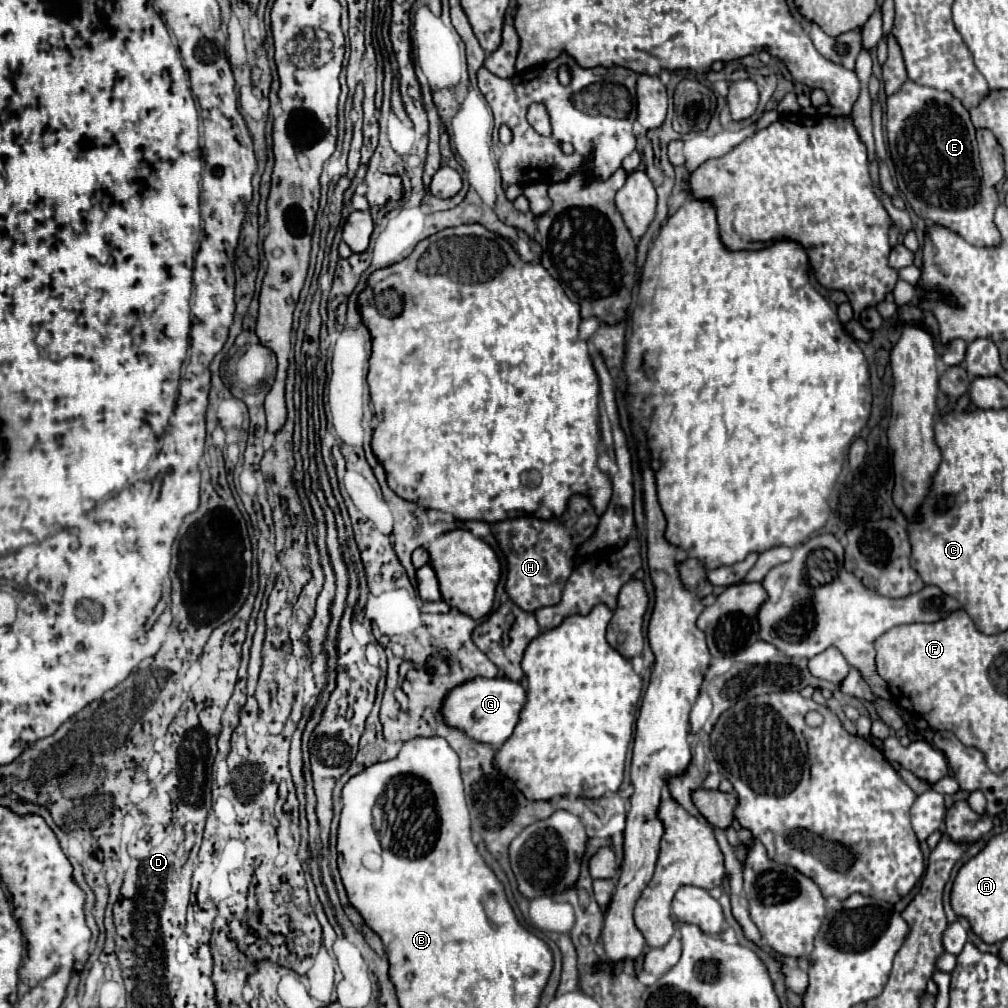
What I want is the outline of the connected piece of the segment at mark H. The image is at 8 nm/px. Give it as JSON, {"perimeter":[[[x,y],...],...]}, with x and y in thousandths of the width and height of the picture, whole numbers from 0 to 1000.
{"perimeter":[[[566,492],[564,504],[559,512],[549,516],[533,516],[529,512],[507,514],[487,520],[497,546],[503,552],[503,589],[523,607],[531,607],[537,601],[549,601],[557,595],[557,585],[568,567],[568,550],[572,542],[586,534],[594,518],[582,492]]]}

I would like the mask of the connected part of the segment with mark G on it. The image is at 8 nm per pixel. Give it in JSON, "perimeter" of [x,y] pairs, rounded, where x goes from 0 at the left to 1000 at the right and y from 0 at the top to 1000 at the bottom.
{"perimeter":[[[471,673],[441,692],[441,712],[445,712],[445,720],[457,720],[473,736],[485,736],[489,742],[497,742],[509,728],[521,696],[523,685],[515,677],[503,673]]]}

